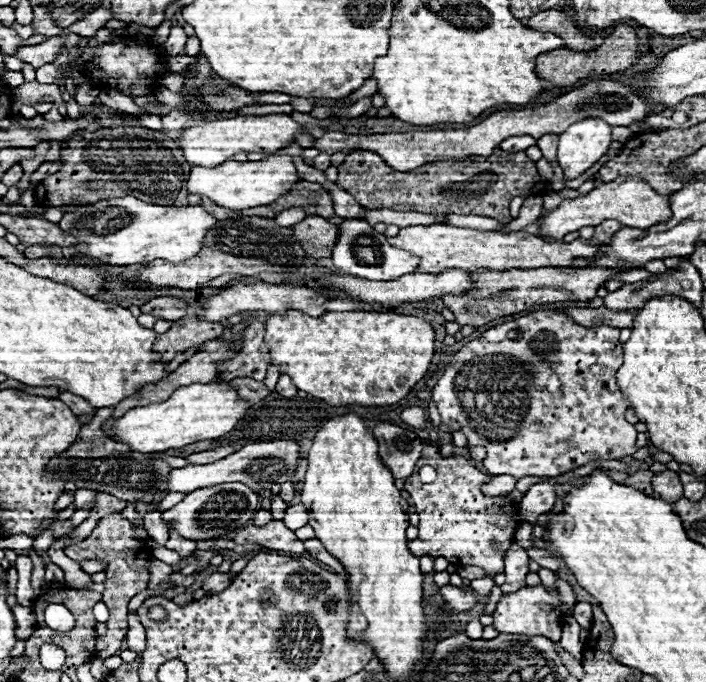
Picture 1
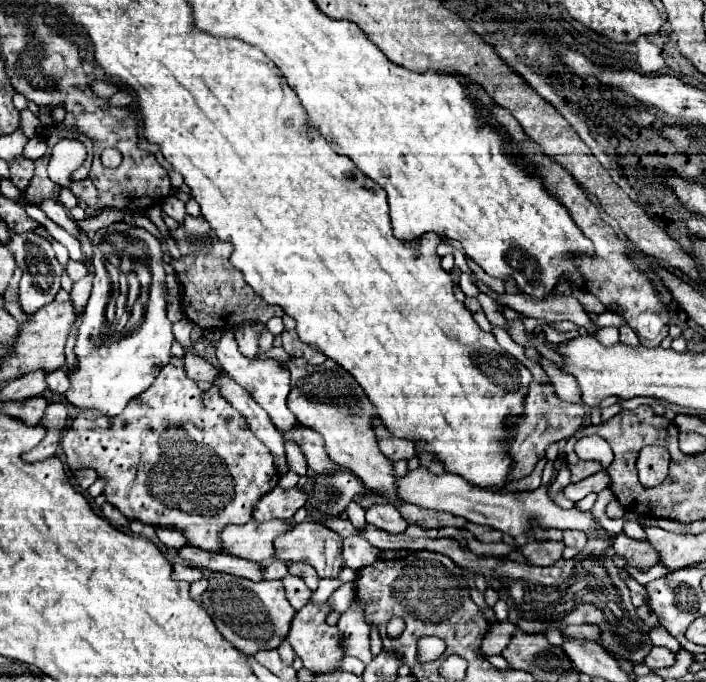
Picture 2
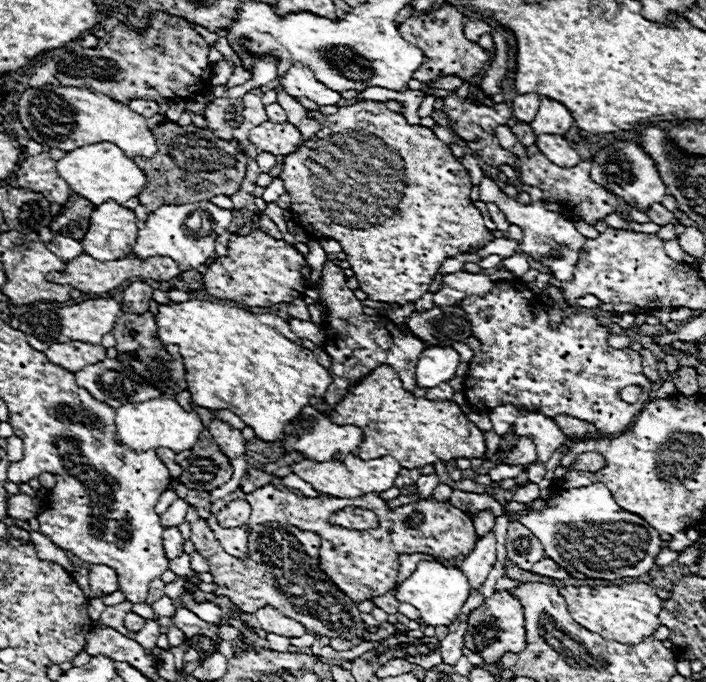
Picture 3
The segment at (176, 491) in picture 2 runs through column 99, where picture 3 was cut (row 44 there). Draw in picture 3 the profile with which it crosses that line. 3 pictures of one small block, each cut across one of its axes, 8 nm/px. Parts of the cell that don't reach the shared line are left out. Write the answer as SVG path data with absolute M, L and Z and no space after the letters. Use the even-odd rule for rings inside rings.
M444 4L438 10L430 10L430 14L413 15L401 23L398 30L405 40L418 46L426 54L426 62L422 62L422 66L414 72L414 78L420 82L432 82L434 78L448 76L448 74L458 74L464 80L468 80L470 76L480 72L484 62L490 58L490 52L466 40L464 18L450 4Z

